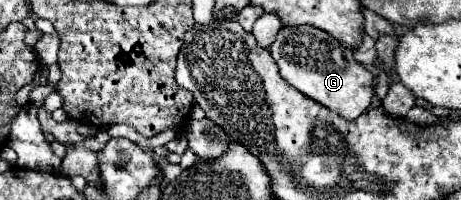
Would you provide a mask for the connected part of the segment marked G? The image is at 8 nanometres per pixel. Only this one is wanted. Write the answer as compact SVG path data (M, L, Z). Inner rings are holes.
M287 25L279 31L269 51L281 71L281 77L291 87L327 109L337 111L343 119L357 119L371 105L373 73L355 61L353 49L347 49L329 33L313 25Z

